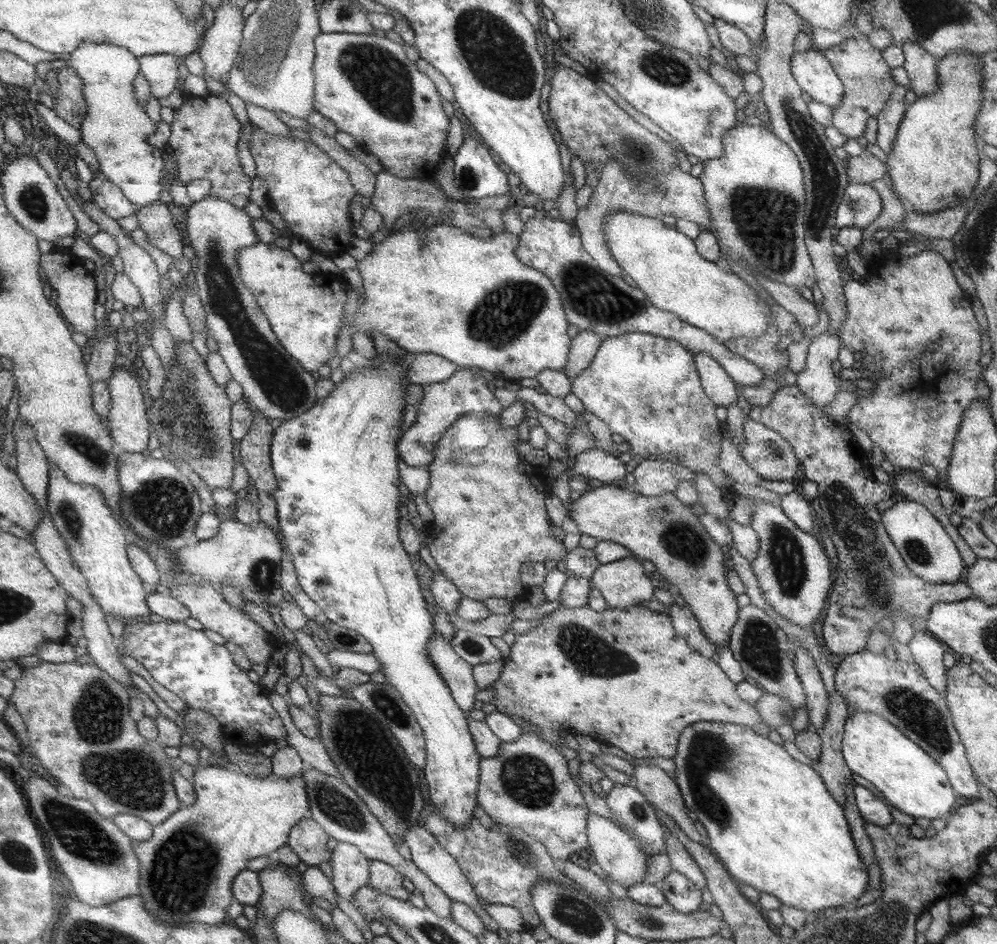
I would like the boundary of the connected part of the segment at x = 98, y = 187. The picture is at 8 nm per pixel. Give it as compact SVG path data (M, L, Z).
M101 169L90 182L90 188L94 200L104 209L104 212L118 220L132 216L137 211L135 204L124 196L122 187L112 182Z

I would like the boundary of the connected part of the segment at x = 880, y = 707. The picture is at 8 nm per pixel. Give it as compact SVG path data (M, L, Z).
M864 648L862 652L846 655L844 660L836 665L835 690L842 693L842 697L845 698L849 706L856 709L856 712L879 714L888 719L892 725L904 730L904 734L908 734L908 738L912 738L912 742L920 742L920 748L928 750L927 753L932 754L932 758L936 758L936 762L947 771L947 777L960 796L966 796L966 798L978 796L978 786L976 786L976 778L972 773L968 757L966 757L966 747L960 741L958 732L954 730L950 710L944 702L944 697L940 696L937 690L928 684L928 678L924 676L924 670L918 664L913 665L900 660L900 658L890 660L884 654L874 654L868 648Z

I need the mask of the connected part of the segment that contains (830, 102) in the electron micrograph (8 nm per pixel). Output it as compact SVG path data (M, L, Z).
M812 48L808 52L795 52L790 66L800 89L814 101L834 109L844 99L846 88L831 61L822 51Z

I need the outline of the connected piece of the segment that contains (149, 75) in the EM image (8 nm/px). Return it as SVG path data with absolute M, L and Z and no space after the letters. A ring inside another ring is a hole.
M154 54L138 57L140 73L147 79L154 98L166 98L179 85L178 57L174 54Z

